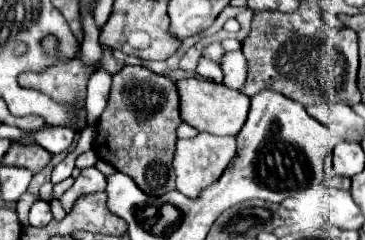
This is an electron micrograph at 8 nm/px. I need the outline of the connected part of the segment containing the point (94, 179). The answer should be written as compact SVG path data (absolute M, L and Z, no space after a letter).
M84 168L80 172L80 176L76 178L76 182L72 184L72 188L60 198L60 202L66 208L66 212L70 212L74 202L80 196L92 194L92 192L102 192L104 188L106 188L106 176L98 168Z

